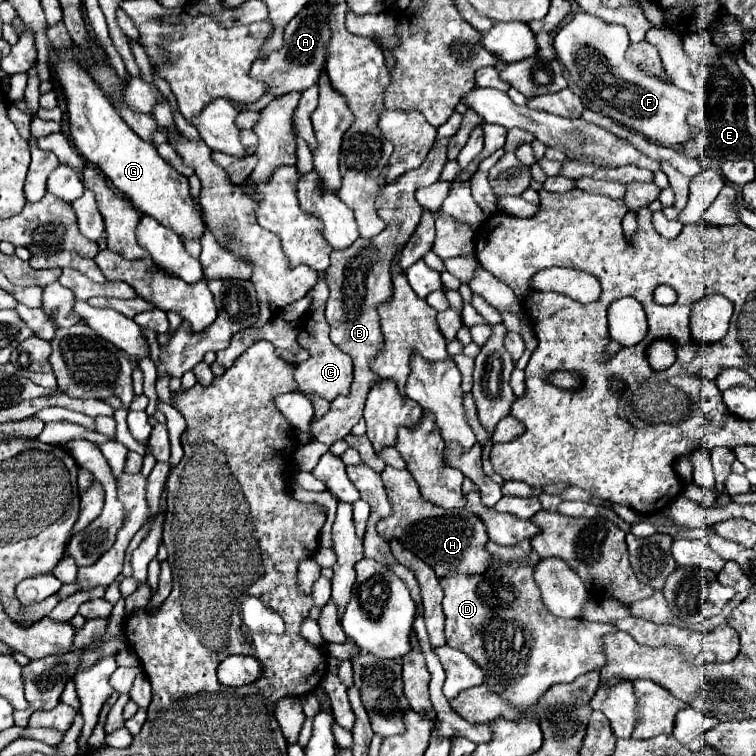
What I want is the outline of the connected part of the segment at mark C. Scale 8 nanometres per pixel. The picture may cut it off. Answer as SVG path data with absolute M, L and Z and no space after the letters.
M318 279L316 285L308 291L308 295L312 297L310 309L306 313L304 319L308 319L304 323L304 327L300 325L300 333L298 333L298 343L310 353L308 361L296 365L296 381L298 387L304 393L316 393L320 397L331 402L338 395L346 395L350 391L350 383L352 383L352 359L342 353L328 337L330 327L324 319L324 309L326 309L326 299L328 299L328 285L324 279Z

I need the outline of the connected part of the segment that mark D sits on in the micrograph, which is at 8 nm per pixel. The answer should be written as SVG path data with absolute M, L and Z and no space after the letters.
M492 541L486 543L490 557L498 563L498 569L488 569L480 575L448 573L442 577L444 589L444 615L446 615L446 645L466 653L486 673L486 683L492 691L500 693L516 707L528 707L536 703L552 685L572 683L576 677L594 671L604 665L606 659L600 651L602 637L614 633L614 625L590 623L584 619L558 619L542 603L540 589L534 581L534 567L526 567L524 561L532 553L530 541L520 541L512 547L502 547Z

